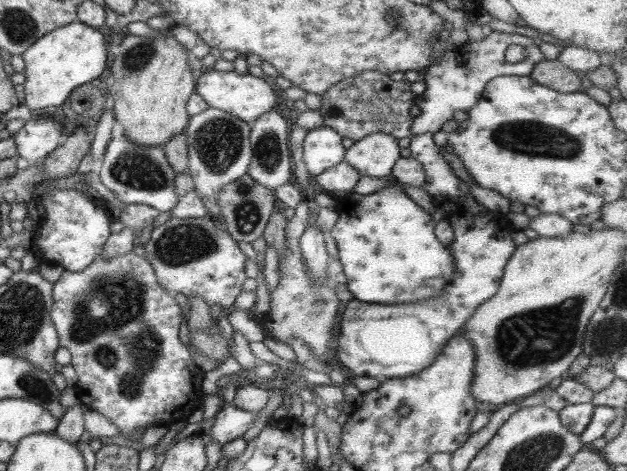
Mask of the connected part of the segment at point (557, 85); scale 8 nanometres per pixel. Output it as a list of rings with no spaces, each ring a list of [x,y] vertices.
[[[542,60],[537,63],[529,75],[535,82],[554,91],[574,93],[582,90],[582,80],[577,72],[572,71],[556,60]]]

